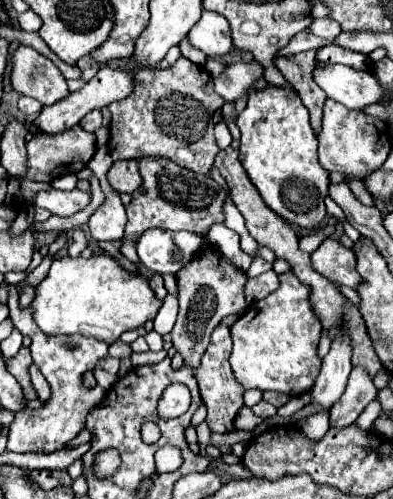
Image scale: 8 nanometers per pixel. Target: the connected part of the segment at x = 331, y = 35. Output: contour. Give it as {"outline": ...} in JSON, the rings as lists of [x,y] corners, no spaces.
{"outline":[[[323,17],[323,19],[315,19],[315,21],[311,23],[309,31],[315,33],[317,37],[323,37],[323,39],[329,39],[329,41],[331,41],[331,39],[335,39],[335,37],[341,33],[341,27],[339,27],[339,23],[337,23],[335,19]]]}

